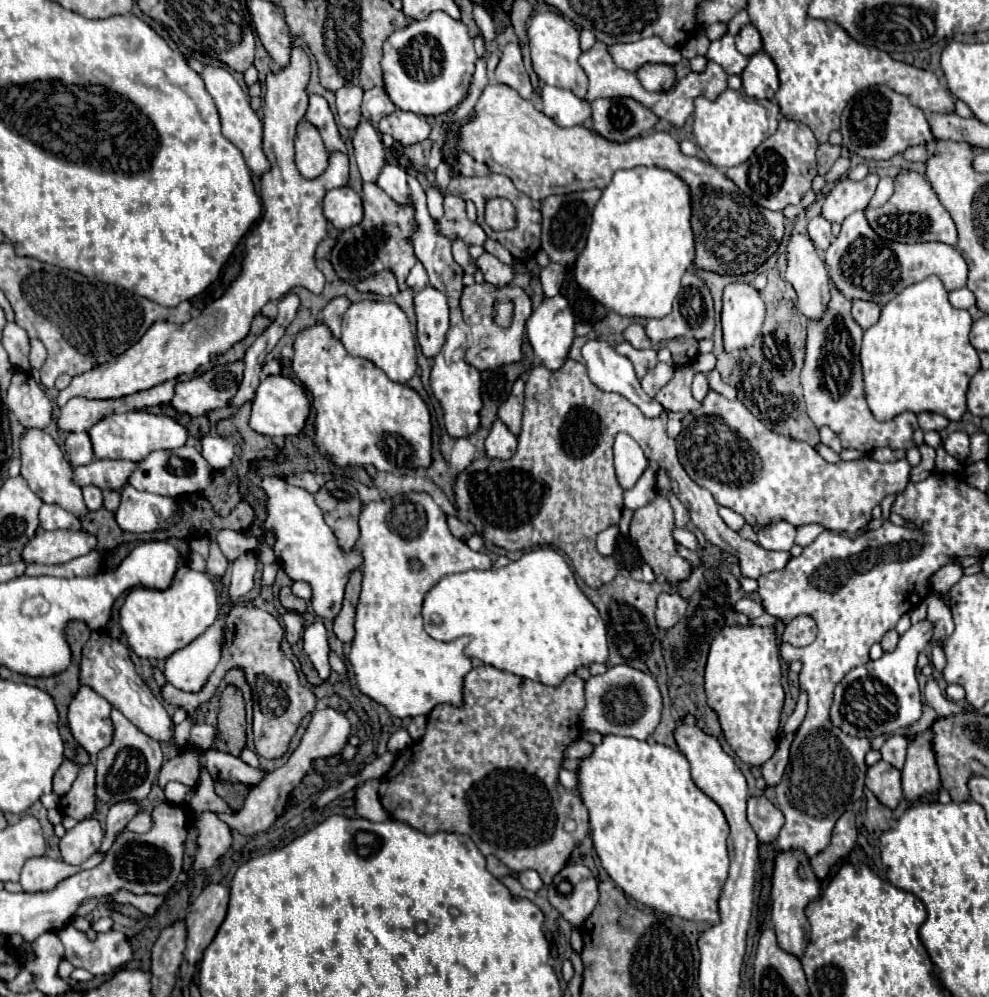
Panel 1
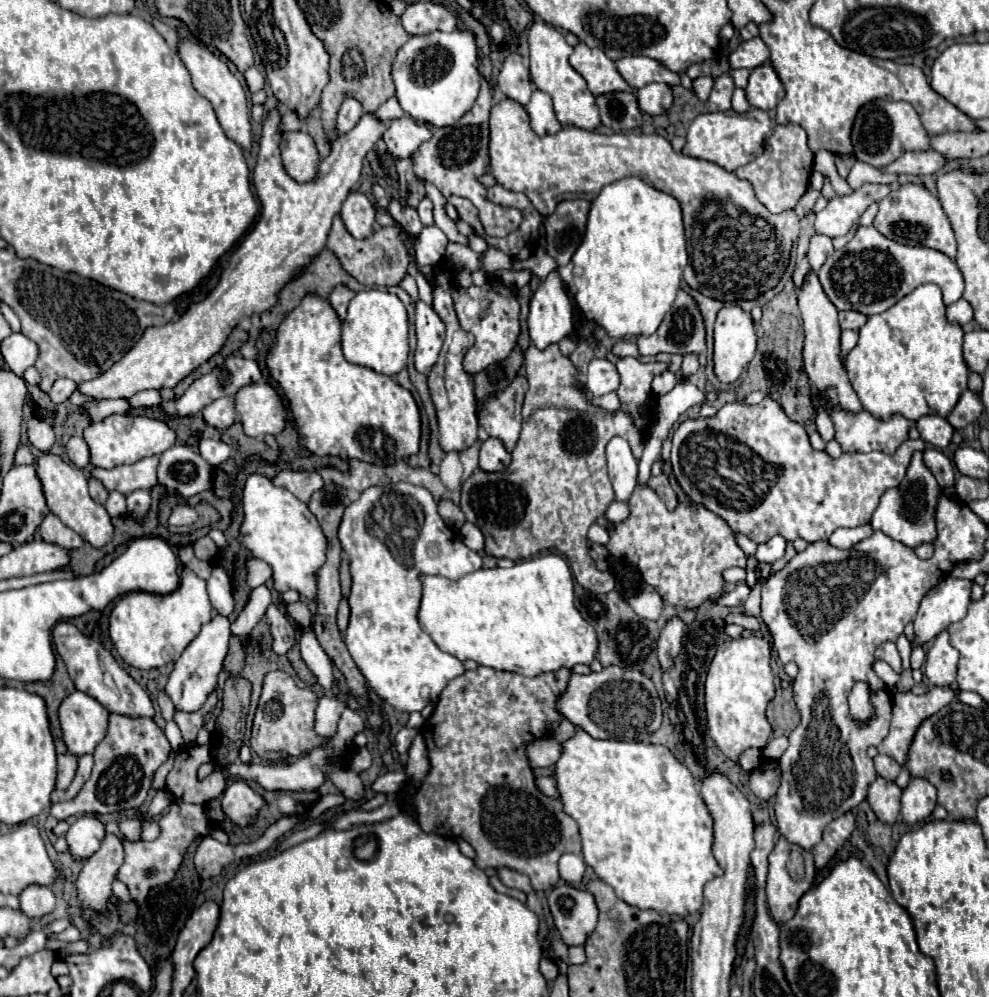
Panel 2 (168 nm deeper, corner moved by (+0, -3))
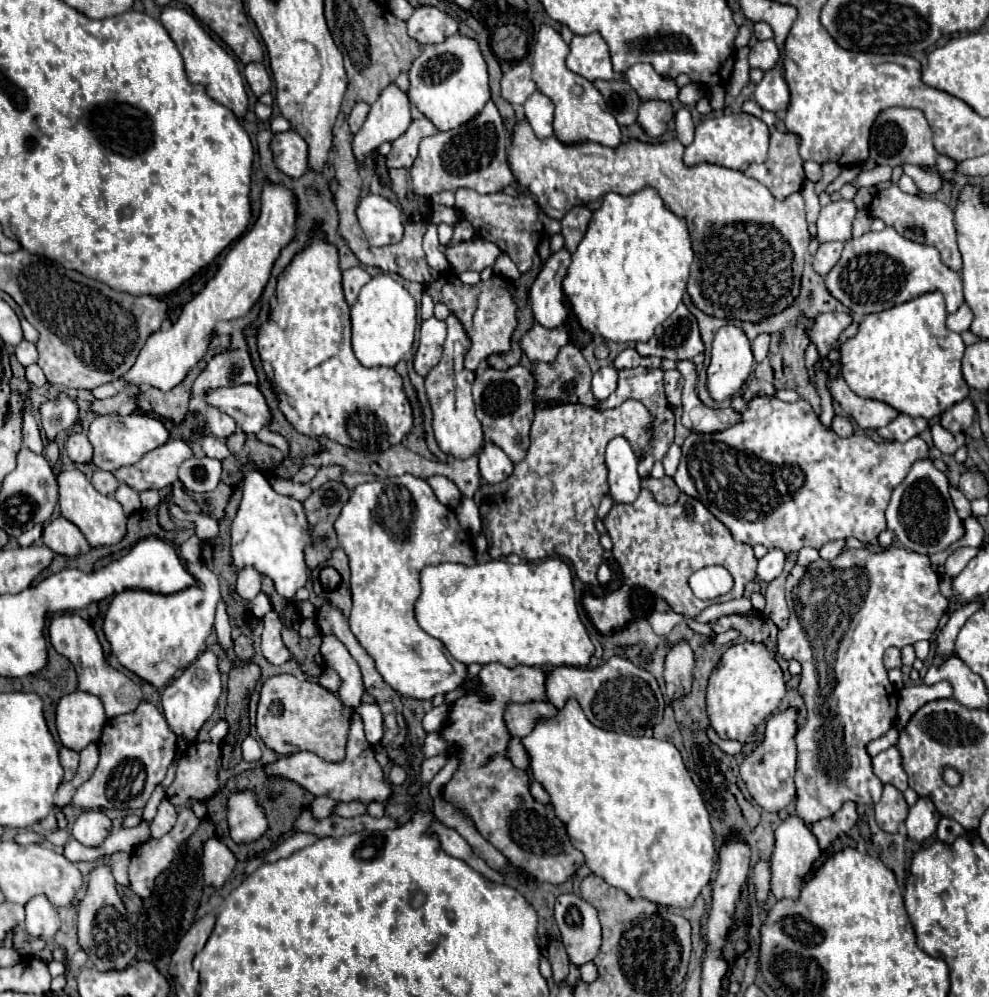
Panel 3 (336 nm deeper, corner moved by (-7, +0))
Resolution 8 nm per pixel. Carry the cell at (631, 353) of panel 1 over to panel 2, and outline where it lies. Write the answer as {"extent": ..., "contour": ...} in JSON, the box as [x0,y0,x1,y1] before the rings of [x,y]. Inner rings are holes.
{"extent":[616,356,668,430],"contour":[[[624,356],[618,358],[616,368],[620,372],[620,388],[618,388],[618,396],[622,400],[622,410],[630,412],[634,418],[634,424],[642,430],[646,430],[652,424],[652,390],[650,390],[650,382],[654,378],[654,374],[660,374],[662,370],[668,368],[668,364],[660,364],[660,362],[640,362],[636,358]]]}

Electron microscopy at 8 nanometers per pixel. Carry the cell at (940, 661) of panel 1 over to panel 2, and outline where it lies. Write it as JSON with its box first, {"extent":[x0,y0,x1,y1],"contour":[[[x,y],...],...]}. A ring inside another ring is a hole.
{"extent":[878,688,956,788],"contour":[[[930,688],[924,696],[916,696],[911,691],[898,692],[893,697],[893,709],[892,709],[892,724],[890,724],[890,734],[882,740],[882,744],[878,746],[878,752],[880,754],[888,754],[890,758],[894,758],[900,766],[902,766],[902,772],[900,772],[900,778],[898,778],[898,786],[900,788],[906,788],[908,784],[908,778],[910,778],[910,772],[906,768],[906,762],[908,762],[908,752],[910,752],[910,746],[912,746],[912,736],[918,732],[920,724],[928,718],[928,716],[934,716],[936,712],[940,712],[940,708],[944,708],[946,704],[950,704],[952,700],[956,698],[956,692],[952,692],[952,688]]]}

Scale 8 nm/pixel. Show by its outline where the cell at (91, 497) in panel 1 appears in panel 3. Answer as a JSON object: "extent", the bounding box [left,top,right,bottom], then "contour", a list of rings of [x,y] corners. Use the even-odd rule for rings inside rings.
{"extent":[91,469,119,495],"contour":[[[97,469],[97,471],[93,473],[91,483],[93,483],[93,487],[95,487],[99,493],[103,493],[103,495],[113,495],[115,489],[119,487],[119,481],[115,479],[115,475],[109,473],[109,471],[101,471],[101,469]]]}

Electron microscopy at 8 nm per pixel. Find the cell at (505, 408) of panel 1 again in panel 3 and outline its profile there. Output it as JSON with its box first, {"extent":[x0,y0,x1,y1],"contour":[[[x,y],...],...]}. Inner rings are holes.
{"extent":[473,365,535,463],"contour":[[[487,365],[485,369],[477,371],[473,383],[473,399],[477,405],[477,417],[483,423],[483,433],[485,437],[489,437],[491,443],[501,447],[513,463],[523,461],[529,449],[529,429],[535,413],[533,389],[535,389],[535,381],[531,371],[519,365],[507,371],[491,369]]]}

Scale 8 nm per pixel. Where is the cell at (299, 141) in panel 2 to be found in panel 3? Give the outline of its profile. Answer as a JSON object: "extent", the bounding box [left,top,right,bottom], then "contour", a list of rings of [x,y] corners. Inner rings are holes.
{"extent":[269,129,307,179],"contour":[[[291,129],[285,133],[275,133],[269,149],[277,169],[287,177],[299,179],[307,173],[307,143],[299,137],[297,131]]]}

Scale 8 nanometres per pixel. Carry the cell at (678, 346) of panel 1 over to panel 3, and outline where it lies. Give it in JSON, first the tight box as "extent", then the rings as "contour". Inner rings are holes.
{"extent":[615,349,653,369],"contour":[[[625,349],[617,359],[615,359],[615,369],[633,369],[633,367],[653,367],[651,357],[641,357],[635,349]]]}

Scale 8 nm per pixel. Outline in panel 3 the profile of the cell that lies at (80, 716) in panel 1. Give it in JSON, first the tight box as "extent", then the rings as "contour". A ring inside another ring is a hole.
{"extent":[57,689,105,751],"contour":[[[77,689],[75,693],[63,695],[57,703],[57,733],[61,743],[73,751],[97,743],[105,721],[103,703],[91,693]]]}

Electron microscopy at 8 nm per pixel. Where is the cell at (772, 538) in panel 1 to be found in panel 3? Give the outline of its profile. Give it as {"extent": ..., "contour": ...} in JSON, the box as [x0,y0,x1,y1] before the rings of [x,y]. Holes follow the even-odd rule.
{"extent":[757,549,785,583],"contour":[[[771,549],[771,551],[759,561],[757,581],[769,583],[769,581],[773,581],[775,577],[779,577],[781,571],[783,571],[783,563],[785,563],[785,555],[783,555],[779,549]]]}

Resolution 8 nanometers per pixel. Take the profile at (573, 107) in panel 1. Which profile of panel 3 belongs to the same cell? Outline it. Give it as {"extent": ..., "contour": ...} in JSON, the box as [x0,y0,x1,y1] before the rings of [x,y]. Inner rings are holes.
{"extent":[523,91,553,139],"contour":[[[535,91],[523,105],[525,109],[525,117],[529,121],[529,125],[533,127],[535,135],[539,139],[545,139],[545,137],[551,137],[553,135],[553,103],[551,99],[547,99],[543,93]]]}

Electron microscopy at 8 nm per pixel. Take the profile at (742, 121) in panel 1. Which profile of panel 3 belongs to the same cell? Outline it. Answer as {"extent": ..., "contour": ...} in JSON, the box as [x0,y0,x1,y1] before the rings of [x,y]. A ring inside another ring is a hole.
{"extent":[685,113,769,171],"contour":[[[735,113],[735,115],[719,115],[709,117],[695,129],[695,141],[685,147],[685,165],[699,165],[699,163],[713,163],[723,165],[735,171],[747,171],[751,163],[767,161],[767,147],[769,147],[769,127],[749,115],[749,113]]]}

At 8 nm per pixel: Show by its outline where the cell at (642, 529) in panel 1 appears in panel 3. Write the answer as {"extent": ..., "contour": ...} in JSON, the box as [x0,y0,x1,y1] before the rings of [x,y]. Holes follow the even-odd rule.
{"extent":[582,489,757,635],"contour":[[[643,489],[637,501],[629,505],[613,505],[605,519],[605,527],[613,541],[613,557],[623,571],[623,585],[604,597],[595,599],[586,592],[582,598],[583,607],[587,609],[593,625],[601,635],[611,635],[617,629],[625,629],[633,619],[629,609],[629,595],[635,587],[647,589],[649,593],[667,601],[675,613],[693,619],[713,603],[743,597],[745,585],[755,579],[757,559],[753,555],[753,547],[737,543],[731,531],[721,521],[717,521],[701,501],[697,501],[695,497],[687,497],[685,493],[681,493],[675,505],[661,505],[647,489]],[[707,565],[725,567],[733,575],[735,585],[723,597],[701,601],[693,595],[689,577],[691,573]]]}

